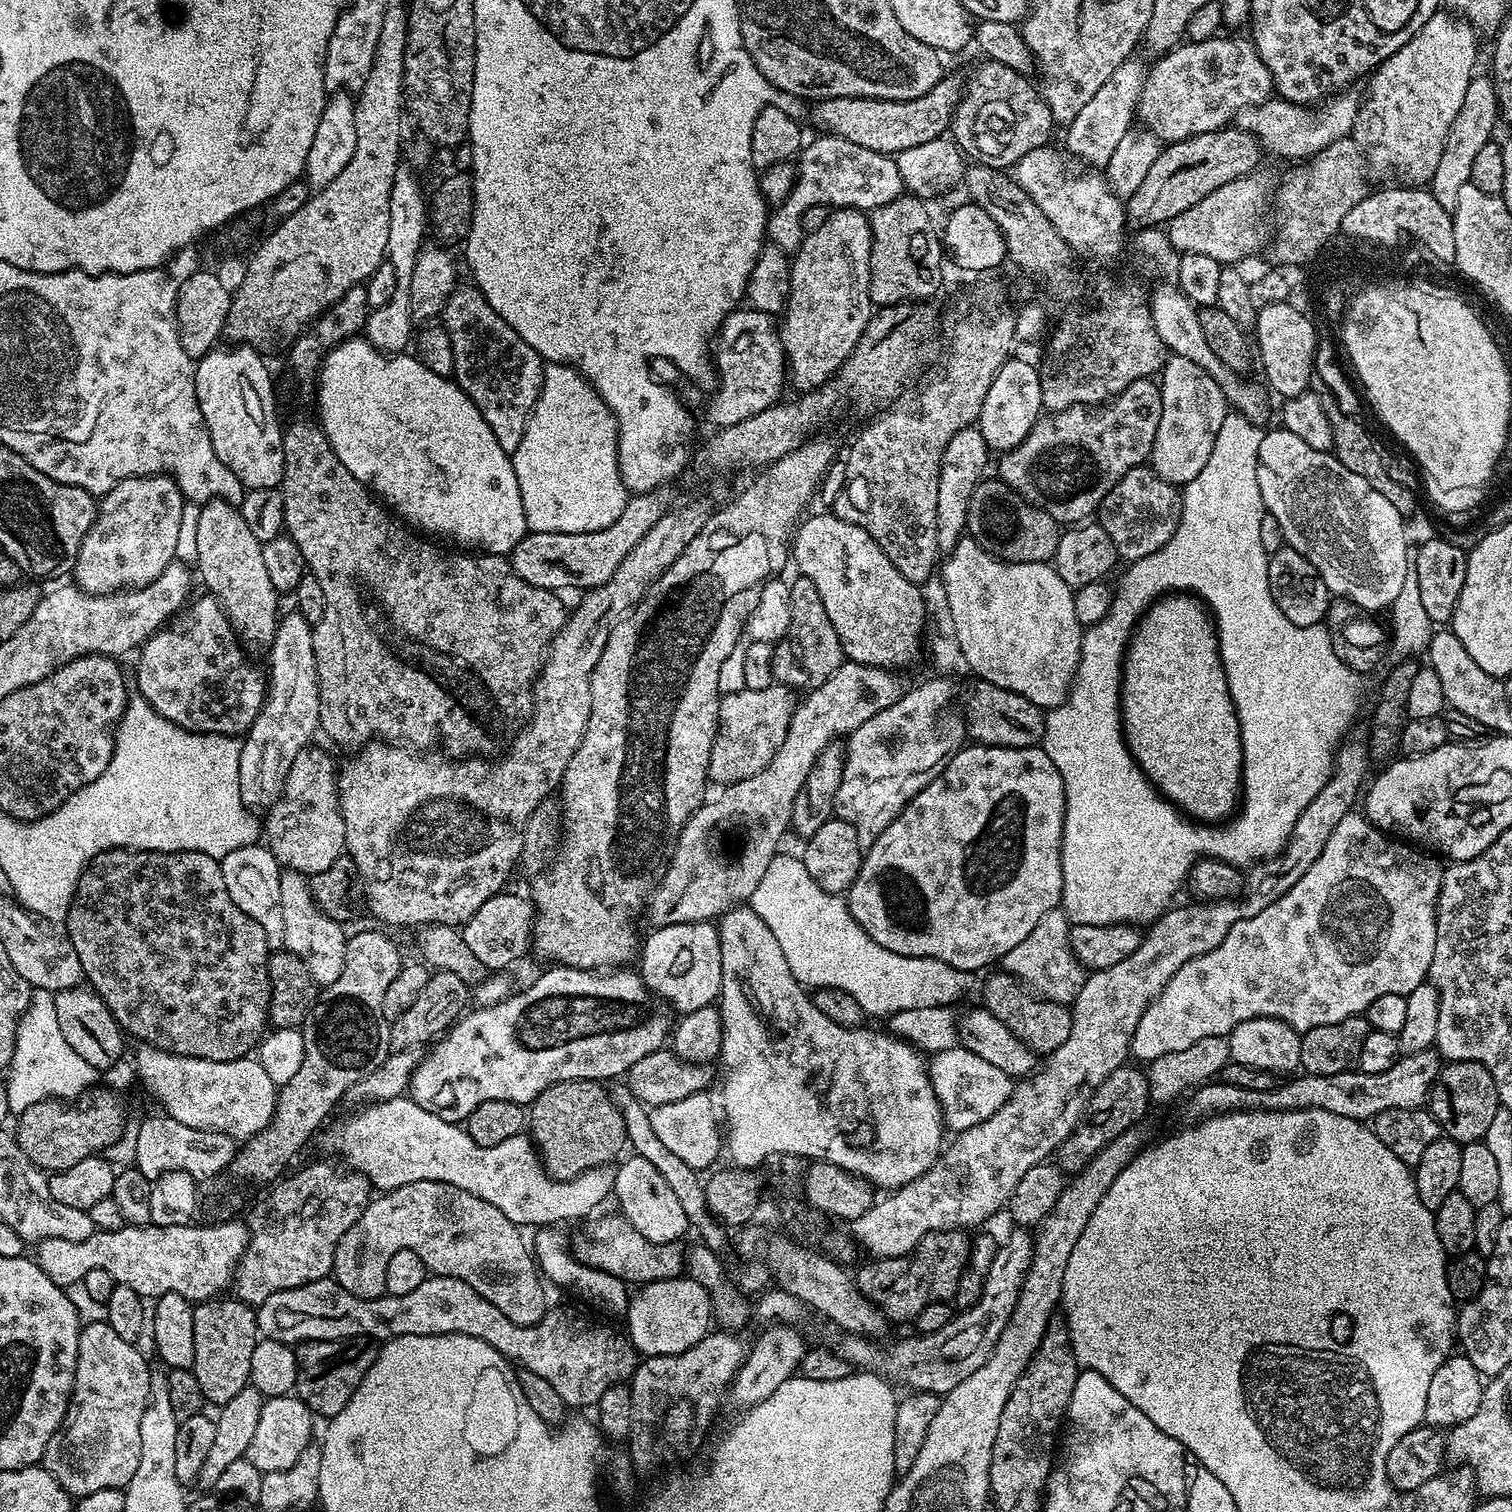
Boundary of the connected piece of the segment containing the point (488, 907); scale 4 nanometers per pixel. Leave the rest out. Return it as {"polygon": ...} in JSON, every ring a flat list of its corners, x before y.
{"polygon":[[501,891,500,895,482,902,482,906,478,906,476,913,462,926,466,946,470,946,474,958,478,958,486,970,511,969,511,964,530,948,534,905,527,895,515,896,508,891]]}

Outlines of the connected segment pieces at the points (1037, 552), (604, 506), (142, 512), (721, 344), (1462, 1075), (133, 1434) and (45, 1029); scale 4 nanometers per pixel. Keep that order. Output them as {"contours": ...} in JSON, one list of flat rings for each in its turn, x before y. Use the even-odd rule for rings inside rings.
{"contours":[[[999,478,981,480,970,498,967,535,1007,564,1051,561,1058,550,1061,531,1061,525,1050,514,1025,500]],[[568,364,544,365,544,381,538,402,528,416,528,425,522,434,522,442,510,453,514,474,518,478,518,490,522,498,522,510,526,512,526,522,529,529,534,532,597,532,610,526,624,512,624,507,630,495,624,487,618,466,618,430,616,429,616,415,602,402,602,398,592,389,592,383,586,379,576,368]],[[135,476,118,482,118,486,111,488,99,501,96,521,90,526,86,538,82,538,74,569,75,587,92,596,107,596,110,592,119,592,125,588,140,588,158,578,162,570,166,570,166,566,176,560,178,526,182,526,185,503,180,487,170,476]],[[741,306,720,323,714,340,714,372,720,385,712,396,708,416,716,428,734,426,762,410,772,408,781,399,786,386,784,343,777,321,751,306]],[[1453,1060,1441,1067,1438,1078,1428,1091,1426,1105,1427,1110,1437,1120,1441,1133,1449,1140,1457,1140,1462,1146,1483,1141,1494,1114,1501,1107,1498,1086,1494,1086,1490,1070,1469,1060]],[[107,1322,85,1324,80,1329,72,1400,59,1430,46,1446,42,1461,42,1466,73,1498,107,1488,123,1490,130,1478,134,1478,134,1470,138,1470,138,1458,142,1454,142,1410,146,1410,150,1394,150,1365,136,1347,133,1341,118,1338]],[[33,991,32,1001,16,1031,16,1049,12,1062,6,1069,8,1101,10,1113,19,1114,26,1106,34,1106,34,1102,43,1100,62,1100,71,1102,83,1096,97,1083,98,1070,90,1066,62,1038,62,1030,58,1027,58,1013,54,1010,54,995,50,992]]]}

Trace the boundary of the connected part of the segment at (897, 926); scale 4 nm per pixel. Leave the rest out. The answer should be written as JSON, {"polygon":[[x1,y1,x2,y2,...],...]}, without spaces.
{"polygon":[[977,744,960,749,952,761,933,776,931,782,905,806,886,830,878,834,876,841,864,852,864,860,860,863,858,878,849,886,846,899,848,909,853,918,878,942,878,946,886,946,886,950,894,950,894,954,906,954,914,958,938,958,961,974,976,972,987,964,1003,961,1004,955,1038,922,1042,922,1042,914,1054,910,1061,903,1062,894,1062,842,1064,841,1064,783,1062,774,1050,762,1043,747,1034,748,999,748,993,744]]}

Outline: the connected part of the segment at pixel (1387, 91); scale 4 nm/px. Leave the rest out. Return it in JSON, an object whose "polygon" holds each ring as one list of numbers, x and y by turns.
{"polygon":[[1437,10,1402,50,1390,54,1367,77,1368,93,1363,93,1351,137,1373,169,1393,172,1400,179,1397,181,1408,186,1432,181,1450,122,1462,107,1466,86,1477,71,1476,35,1477,29,1467,19]]}

